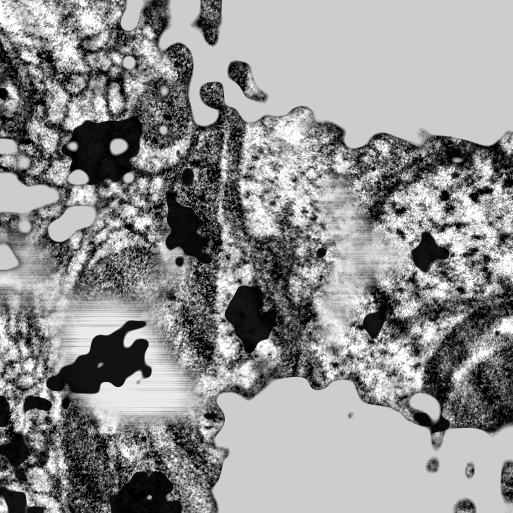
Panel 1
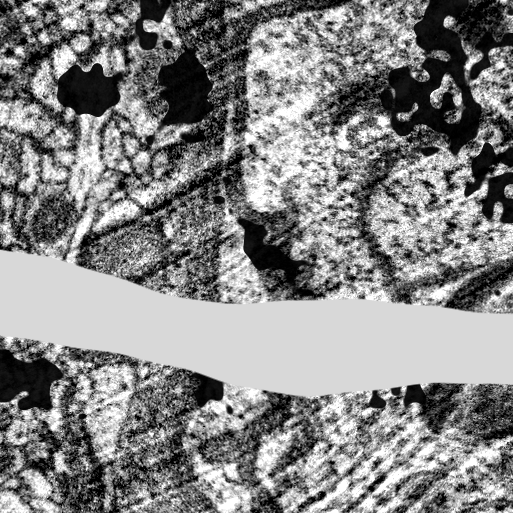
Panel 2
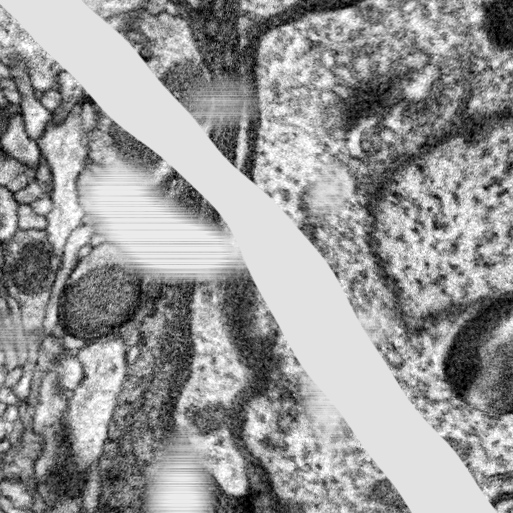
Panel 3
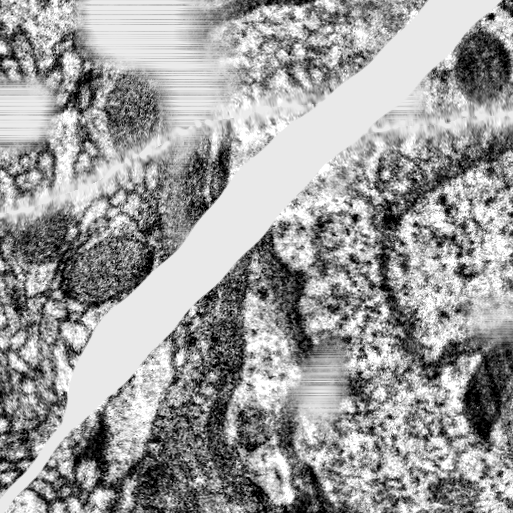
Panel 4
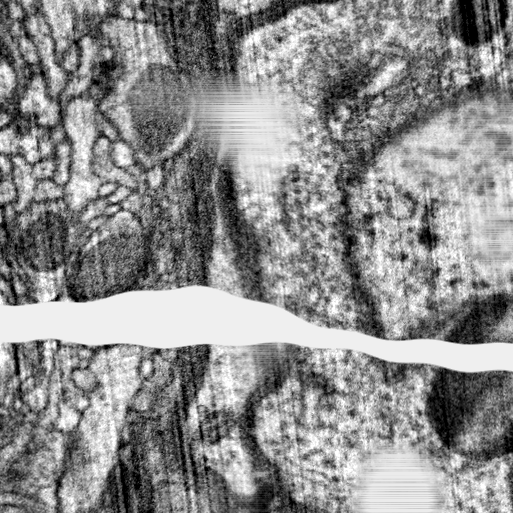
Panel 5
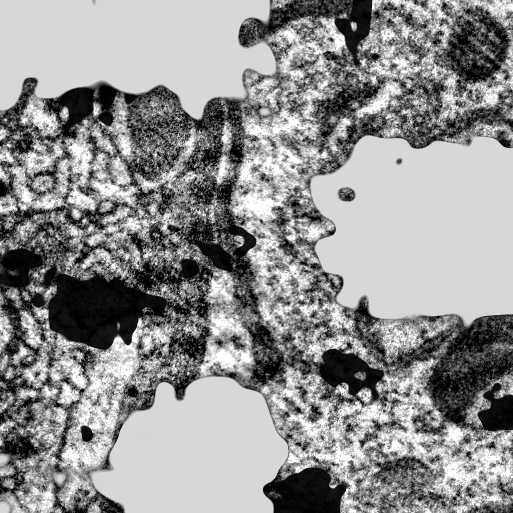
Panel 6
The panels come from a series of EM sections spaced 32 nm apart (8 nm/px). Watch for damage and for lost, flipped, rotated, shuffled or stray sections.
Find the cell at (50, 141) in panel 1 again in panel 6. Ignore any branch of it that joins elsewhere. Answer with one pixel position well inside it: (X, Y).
(36, 113)

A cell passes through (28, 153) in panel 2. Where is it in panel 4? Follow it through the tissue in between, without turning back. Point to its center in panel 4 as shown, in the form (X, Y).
(6, 193)

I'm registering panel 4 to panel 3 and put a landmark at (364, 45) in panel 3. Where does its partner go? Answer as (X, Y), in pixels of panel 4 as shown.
(317, 45)

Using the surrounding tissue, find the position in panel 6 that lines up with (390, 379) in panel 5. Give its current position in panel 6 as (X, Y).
(390, 367)

